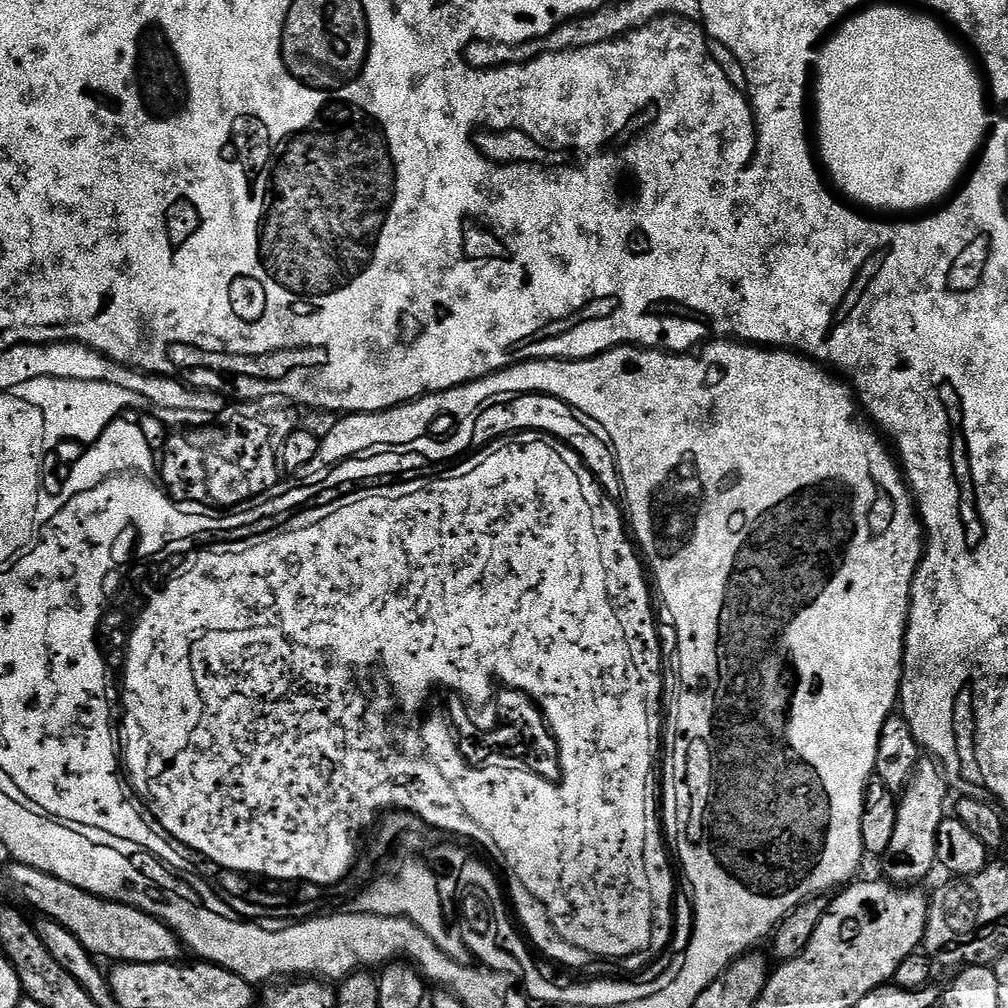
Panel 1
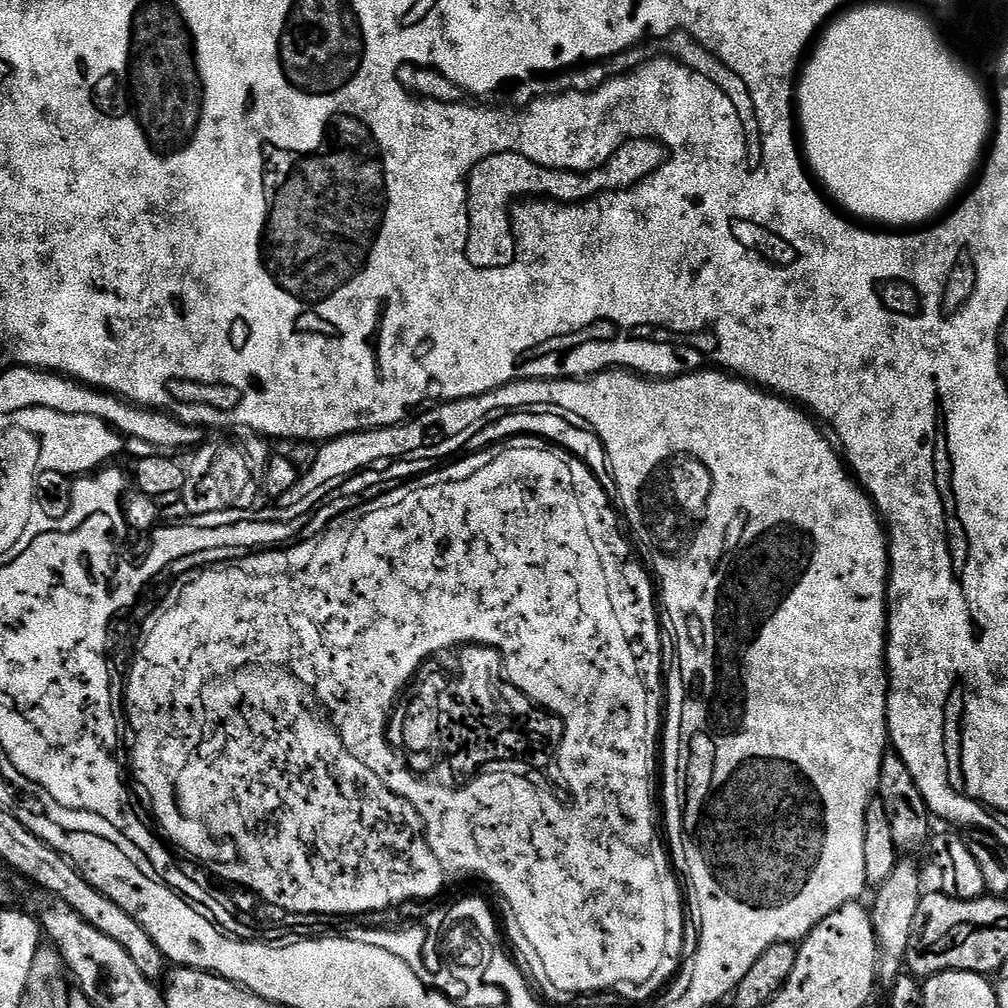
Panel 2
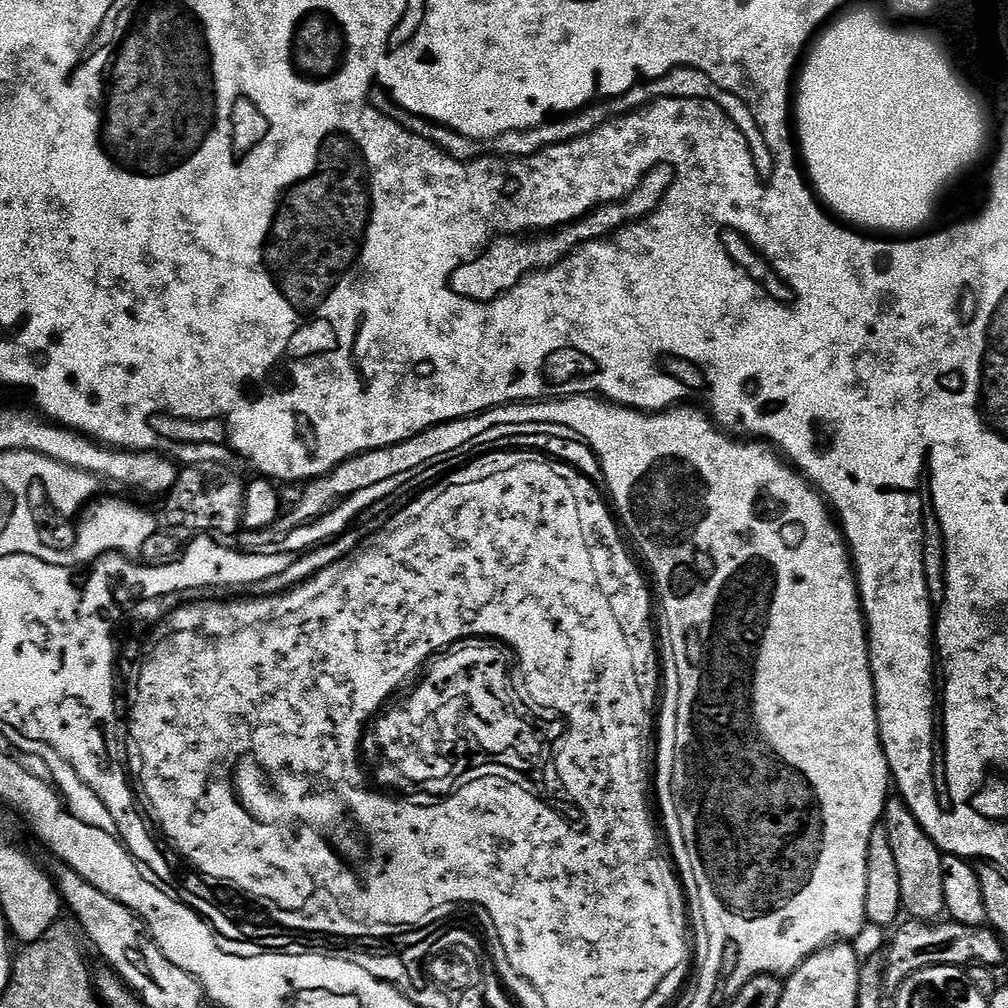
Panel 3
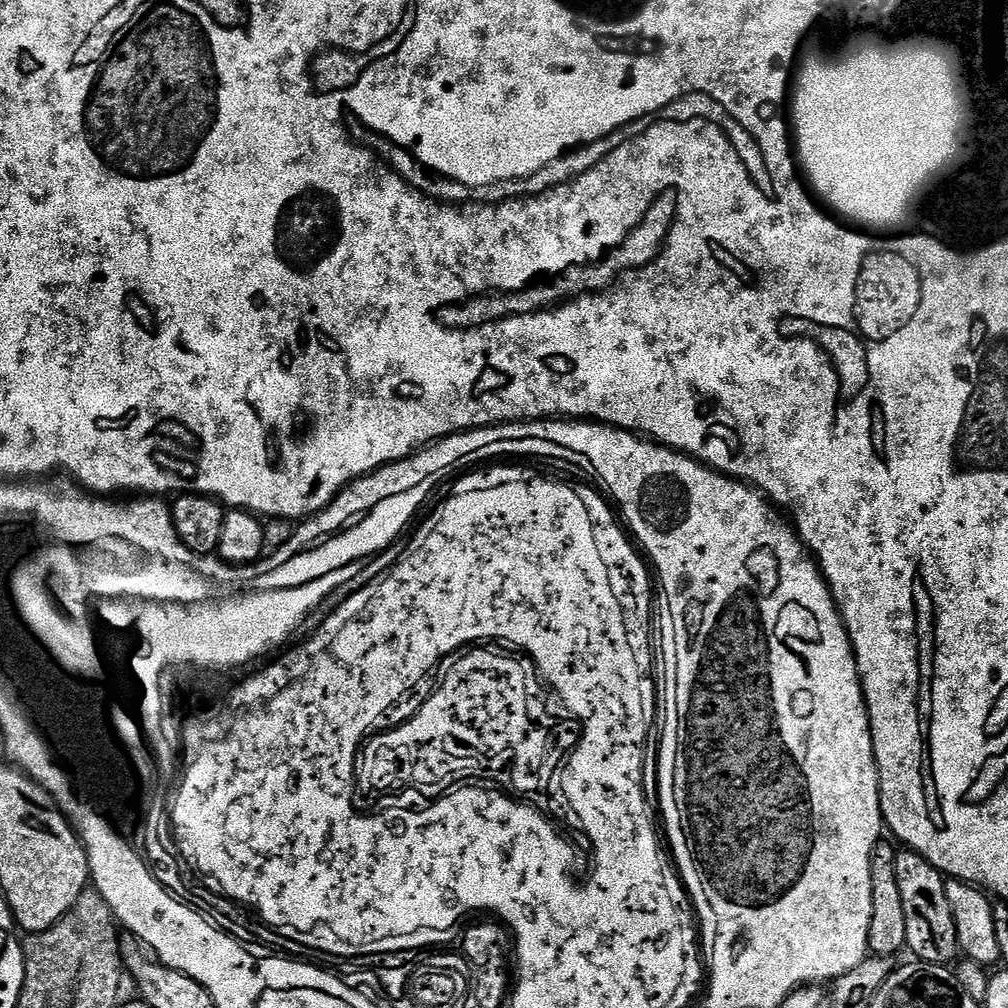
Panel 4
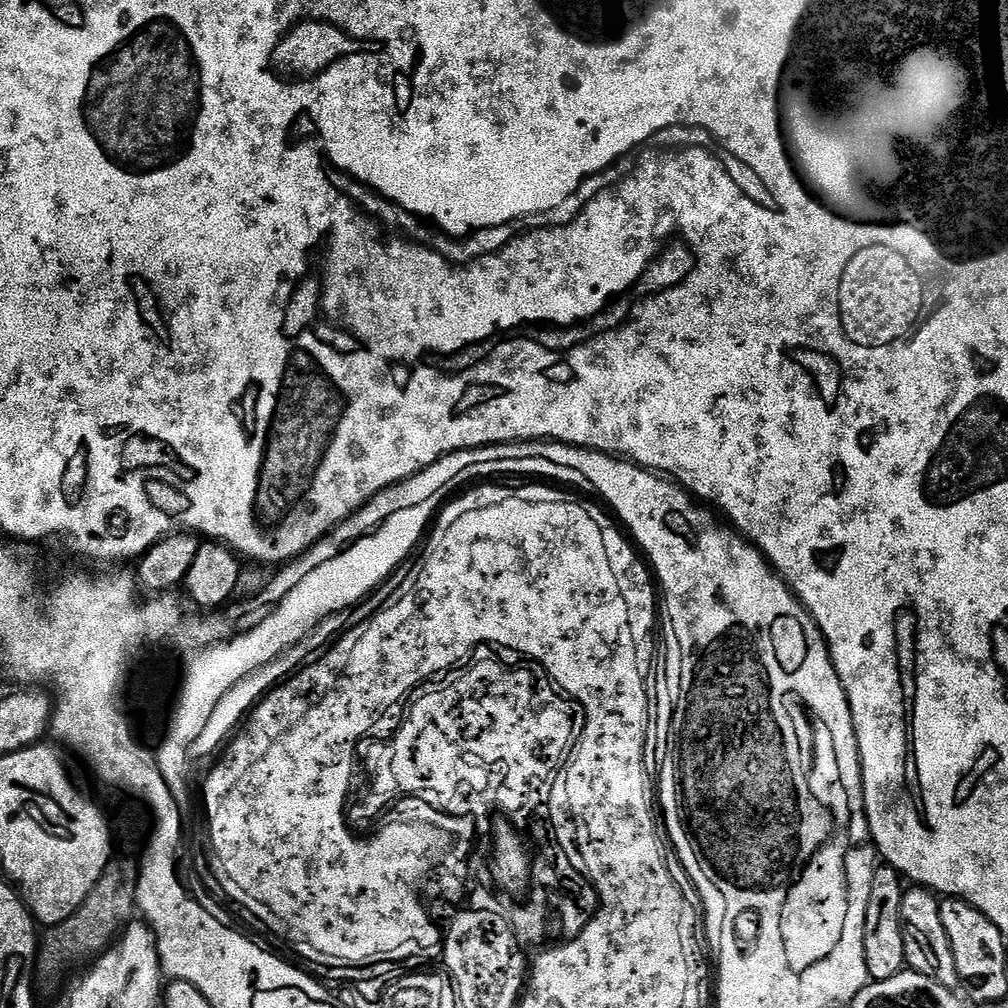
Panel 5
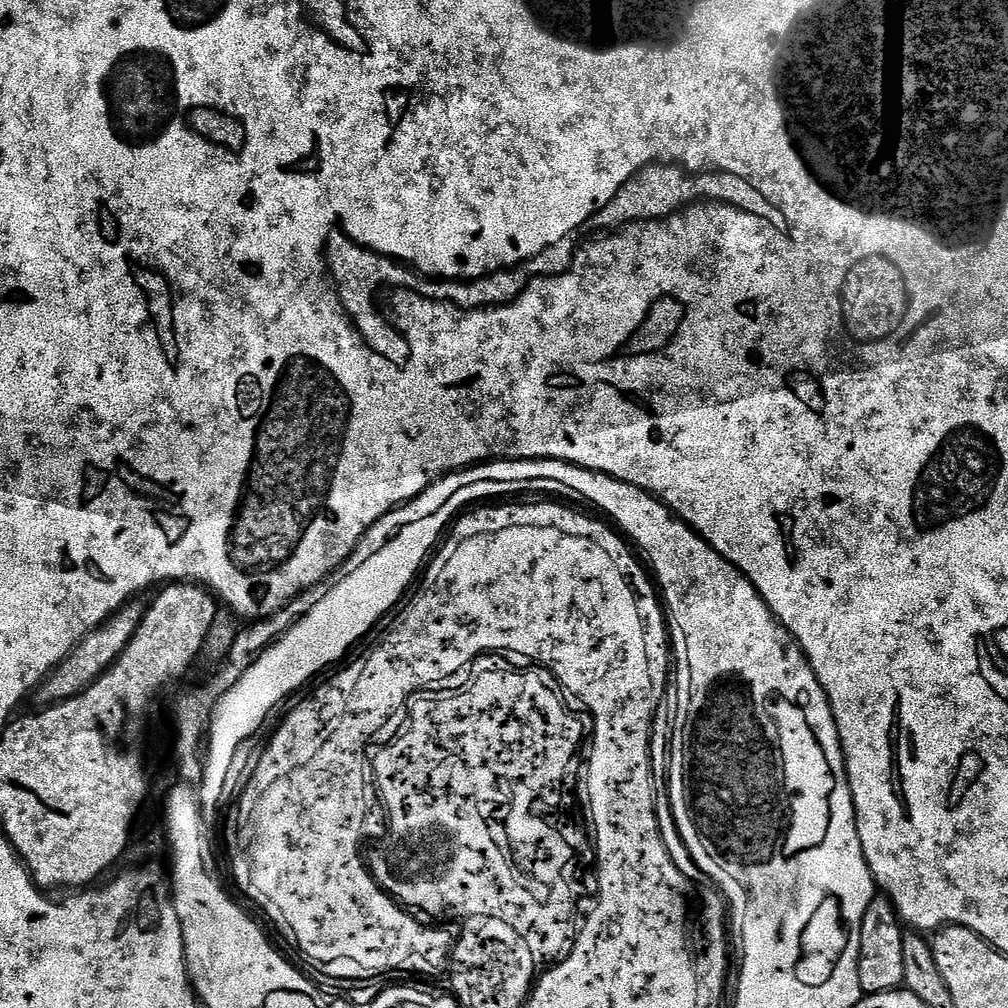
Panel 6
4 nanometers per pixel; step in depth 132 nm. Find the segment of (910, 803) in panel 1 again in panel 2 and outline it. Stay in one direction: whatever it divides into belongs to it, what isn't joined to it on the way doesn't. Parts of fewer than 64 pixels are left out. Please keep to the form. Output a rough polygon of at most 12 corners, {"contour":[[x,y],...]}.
{"contour":[[897,860],[870,915],[878,980],[906,968],[922,895],[919,866]]}

